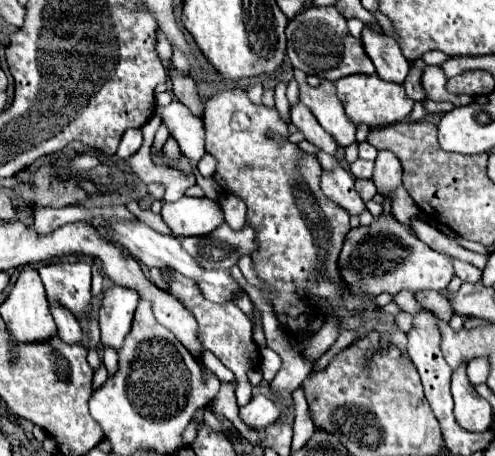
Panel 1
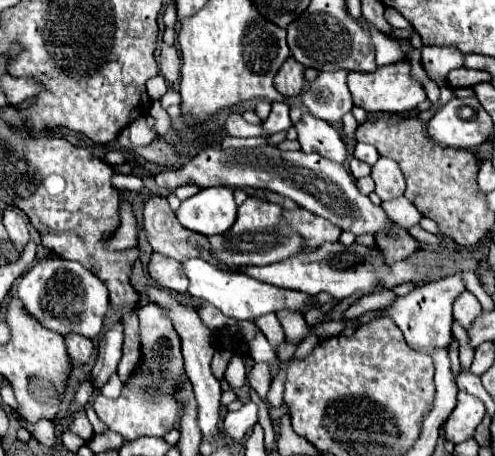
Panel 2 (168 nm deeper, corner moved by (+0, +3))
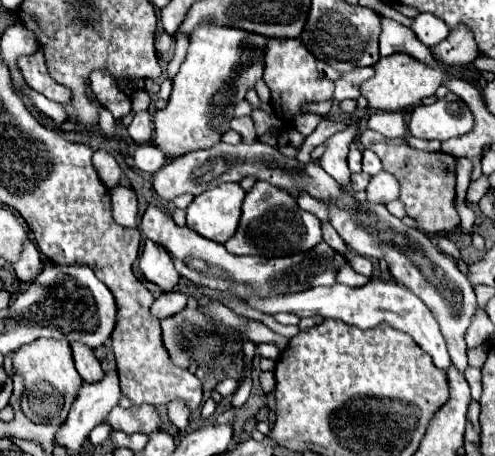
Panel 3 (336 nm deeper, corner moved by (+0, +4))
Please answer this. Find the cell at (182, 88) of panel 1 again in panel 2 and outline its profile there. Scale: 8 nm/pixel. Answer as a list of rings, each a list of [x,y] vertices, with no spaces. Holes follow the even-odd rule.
[[[163,43],[161,47],[161,61],[159,61],[159,69],[163,73],[163,77],[175,85],[179,81],[179,69],[181,69],[181,59],[177,55],[175,45],[167,45]]]

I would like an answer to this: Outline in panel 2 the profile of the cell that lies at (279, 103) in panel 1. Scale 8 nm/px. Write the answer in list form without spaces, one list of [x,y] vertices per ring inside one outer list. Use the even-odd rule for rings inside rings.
[[[273,103],[273,109],[271,109],[269,117],[261,123],[261,127],[263,127],[263,133],[265,135],[273,135],[273,133],[279,133],[279,131],[287,131],[291,127],[289,107],[283,105],[283,103]]]

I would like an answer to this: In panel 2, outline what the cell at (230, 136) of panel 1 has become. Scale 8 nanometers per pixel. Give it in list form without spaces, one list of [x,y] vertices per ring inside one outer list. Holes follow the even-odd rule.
[[[299,207],[297,211],[285,211],[285,217],[289,219],[291,227],[299,231],[305,237],[305,247],[303,251],[313,251],[323,243],[335,243],[341,235],[341,229],[337,229],[333,223],[317,217],[315,213],[305,211]]]

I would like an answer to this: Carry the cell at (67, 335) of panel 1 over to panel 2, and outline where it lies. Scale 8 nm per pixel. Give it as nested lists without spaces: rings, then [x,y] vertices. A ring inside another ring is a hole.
[[[69,333],[65,337],[65,345],[67,345],[67,351],[69,351],[71,359],[77,365],[85,365],[93,355],[93,343],[87,337],[79,337],[75,333]]]

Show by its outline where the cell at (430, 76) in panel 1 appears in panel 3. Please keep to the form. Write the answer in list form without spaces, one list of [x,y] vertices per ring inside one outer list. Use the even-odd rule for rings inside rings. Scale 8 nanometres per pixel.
[[[455,28],[431,50],[433,56],[437,56],[437,60],[445,66],[467,66],[479,56],[473,34],[467,28]]]

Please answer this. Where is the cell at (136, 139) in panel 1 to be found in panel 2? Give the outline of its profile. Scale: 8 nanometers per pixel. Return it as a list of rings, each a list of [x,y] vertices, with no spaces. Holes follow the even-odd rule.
[[[137,117],[137,121],[129,125],[129,131],[131,131],[131,141],[135,145],[149,145],[155,139],[155,131],[147,125],[145,117]]]

